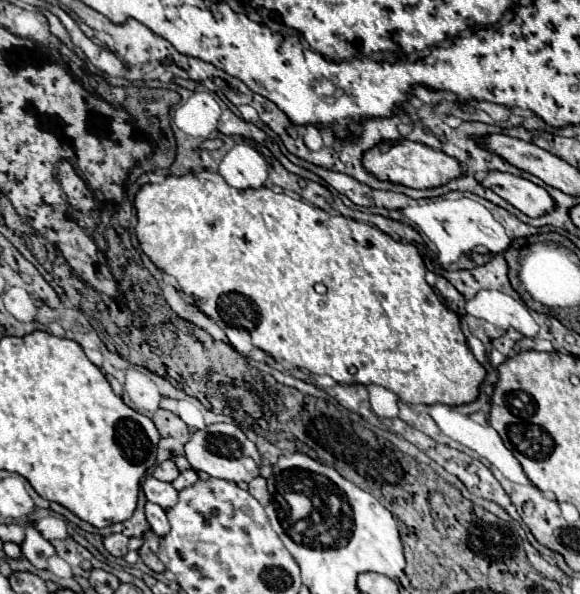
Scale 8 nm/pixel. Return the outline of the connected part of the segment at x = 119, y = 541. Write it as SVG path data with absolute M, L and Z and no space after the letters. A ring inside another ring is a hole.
M114 533L104 537L104 547L114 555L114 557L124 557L128 553L128 537L122 533Z

